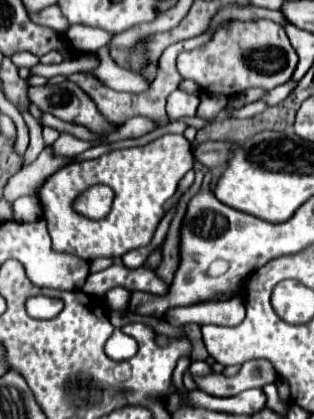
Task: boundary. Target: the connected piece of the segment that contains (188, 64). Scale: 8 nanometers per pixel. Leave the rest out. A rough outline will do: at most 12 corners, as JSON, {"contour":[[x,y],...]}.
{"contour":[[230,21],[178,71],[234,97],[290,81],[284,27]]}

